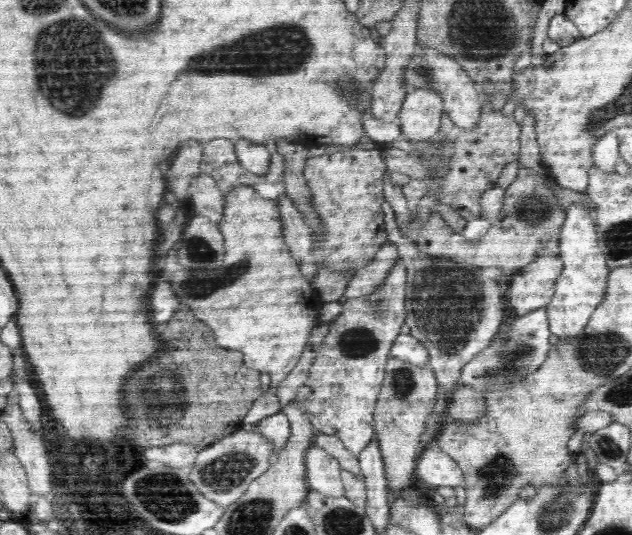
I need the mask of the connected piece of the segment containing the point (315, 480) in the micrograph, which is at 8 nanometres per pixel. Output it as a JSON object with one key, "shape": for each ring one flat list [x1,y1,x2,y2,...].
{"shape":[[313,439,305,455,308,487,331,497,345,496,344,485,340,476,342,469,339,462,329,458,329,453,319,447,315,443,315,439]]}

